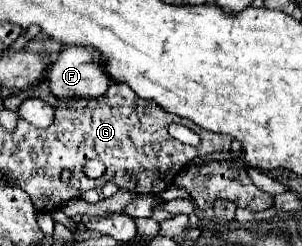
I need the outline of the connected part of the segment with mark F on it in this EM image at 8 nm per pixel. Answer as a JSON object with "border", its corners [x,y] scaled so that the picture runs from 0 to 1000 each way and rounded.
{"border":[[[209,191],[182,248],[156,264],[142,337],[156,337],[195,402],[295,402],[341,386],[368,329],[328,289],[328,256],[301,256],[301,207],[275,207],[275,191]]]}

